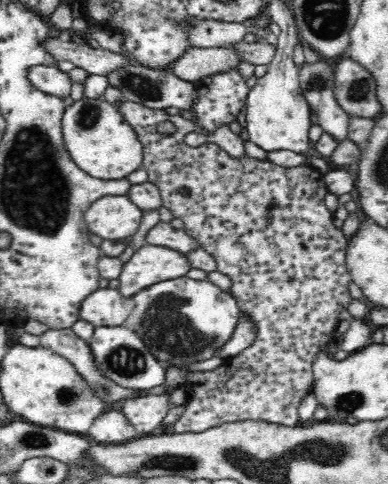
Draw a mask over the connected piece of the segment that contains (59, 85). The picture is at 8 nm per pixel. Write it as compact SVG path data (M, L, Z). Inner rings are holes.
M58 67L30 68L28 77L42 92L68 98L72 92L72 78Z

